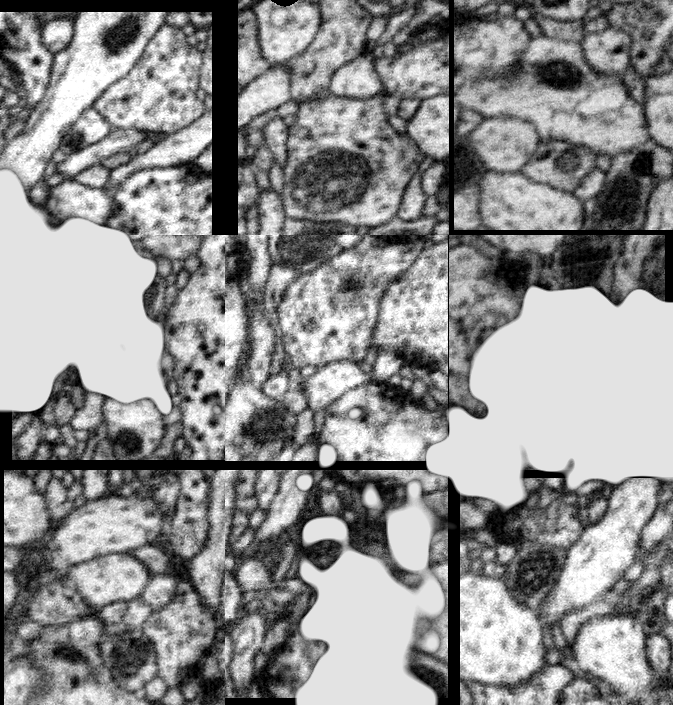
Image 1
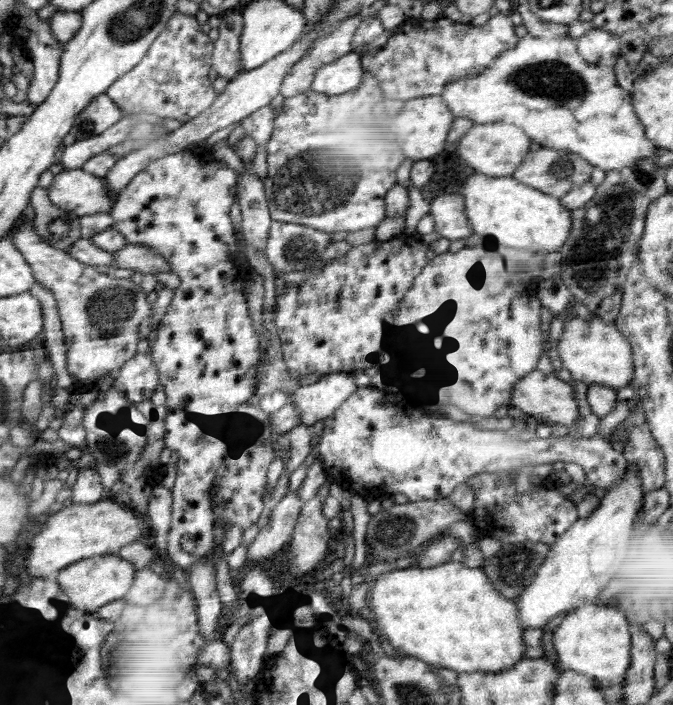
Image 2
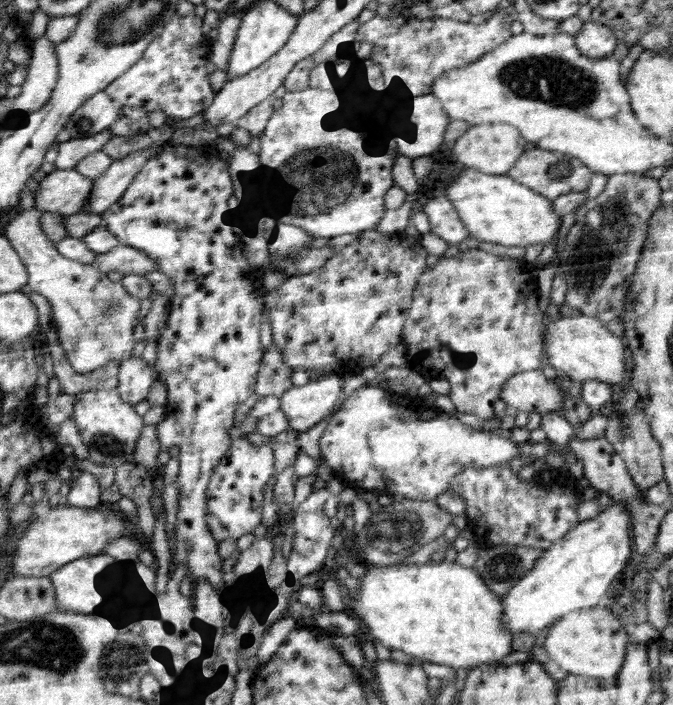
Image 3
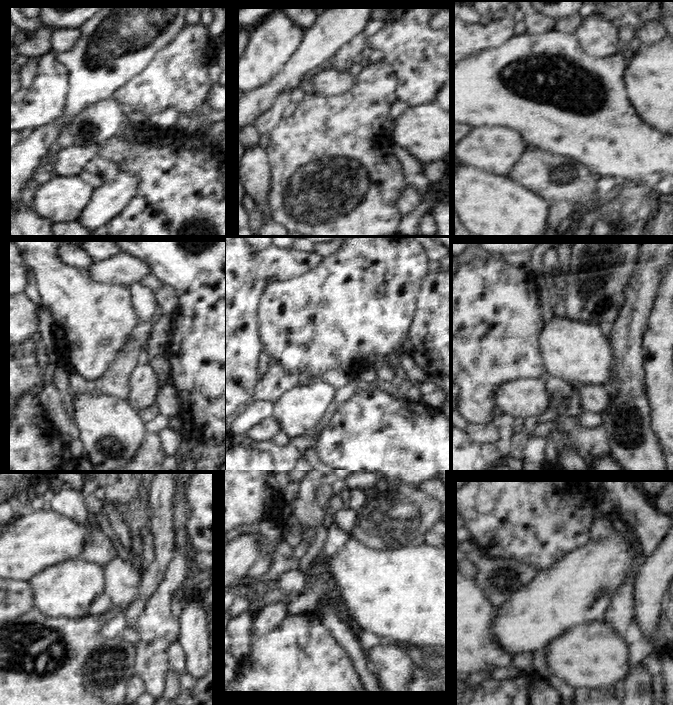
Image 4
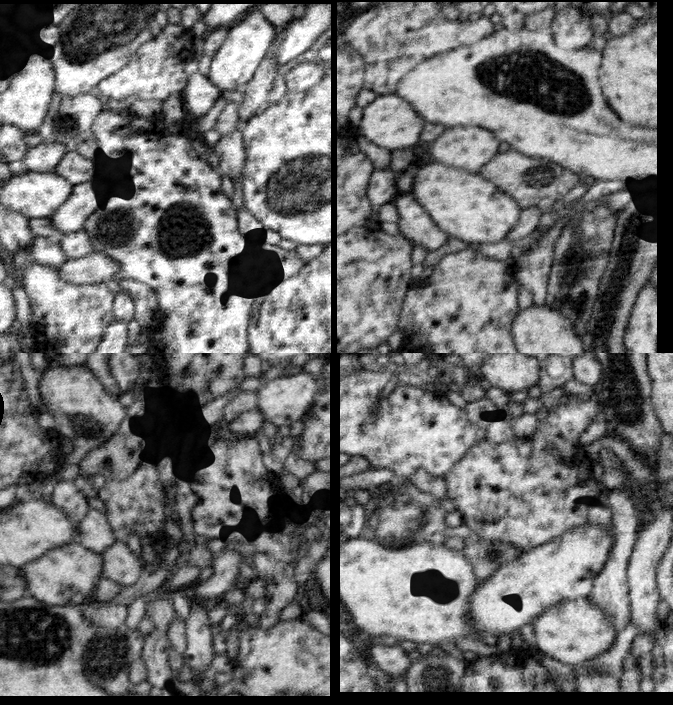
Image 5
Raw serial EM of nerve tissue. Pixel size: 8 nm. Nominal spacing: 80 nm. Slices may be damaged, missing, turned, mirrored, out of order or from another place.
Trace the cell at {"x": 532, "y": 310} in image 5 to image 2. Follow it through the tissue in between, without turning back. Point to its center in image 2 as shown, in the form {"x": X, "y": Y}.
{"x": 594, "y": 351}

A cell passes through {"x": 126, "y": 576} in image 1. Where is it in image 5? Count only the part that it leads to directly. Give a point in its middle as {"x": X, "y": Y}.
{"x": 67, "y": 576}

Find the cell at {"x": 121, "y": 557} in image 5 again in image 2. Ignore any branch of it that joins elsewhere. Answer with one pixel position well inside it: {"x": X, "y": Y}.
{"x": 149, "y": 587}

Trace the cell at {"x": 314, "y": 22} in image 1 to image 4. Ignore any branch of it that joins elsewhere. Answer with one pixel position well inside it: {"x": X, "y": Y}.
{"x": 272, "y": 44}

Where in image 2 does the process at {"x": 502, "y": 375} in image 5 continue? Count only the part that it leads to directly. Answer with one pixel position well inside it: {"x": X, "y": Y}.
{"x": 543, "y": 395}

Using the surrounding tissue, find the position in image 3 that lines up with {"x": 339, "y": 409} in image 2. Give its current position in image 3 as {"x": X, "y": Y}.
{"x": 339, "y": 409}

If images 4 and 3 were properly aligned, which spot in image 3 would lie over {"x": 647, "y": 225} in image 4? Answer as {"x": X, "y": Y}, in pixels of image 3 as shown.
{"x": 642, "y": 223}

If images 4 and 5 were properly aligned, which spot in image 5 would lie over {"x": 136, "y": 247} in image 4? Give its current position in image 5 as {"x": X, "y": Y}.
{"x": 121, "y": 245}

